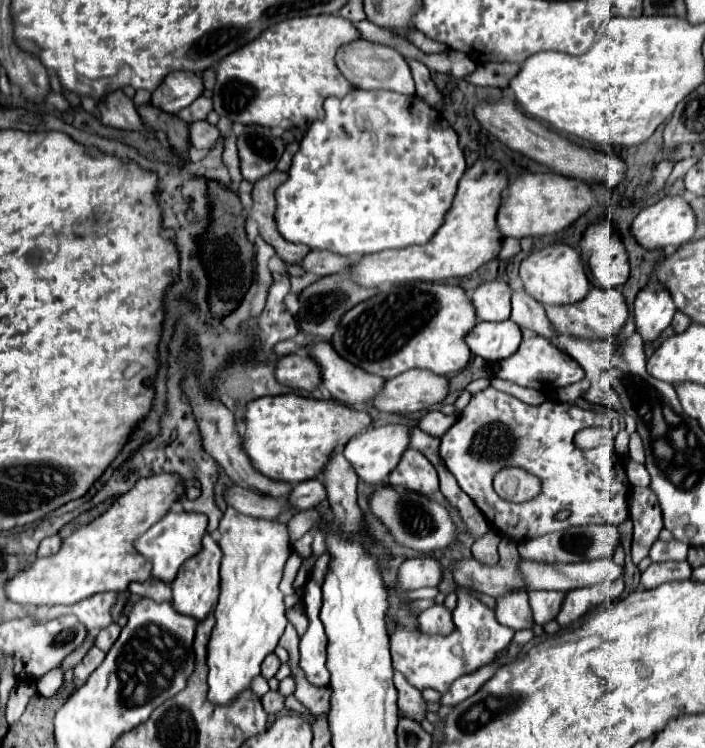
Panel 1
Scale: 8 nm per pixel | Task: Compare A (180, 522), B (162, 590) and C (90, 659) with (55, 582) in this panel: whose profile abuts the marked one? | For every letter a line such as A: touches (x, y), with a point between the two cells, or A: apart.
A: touches (140, 535)
B: touches (137, 581)
C: apart

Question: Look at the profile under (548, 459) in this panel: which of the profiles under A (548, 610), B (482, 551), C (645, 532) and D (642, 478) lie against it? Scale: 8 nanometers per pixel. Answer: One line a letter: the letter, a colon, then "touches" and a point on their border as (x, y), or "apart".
A: apart
B: touches (496, 531)
C: touches (627, 501)
D: touches (626, 473)

